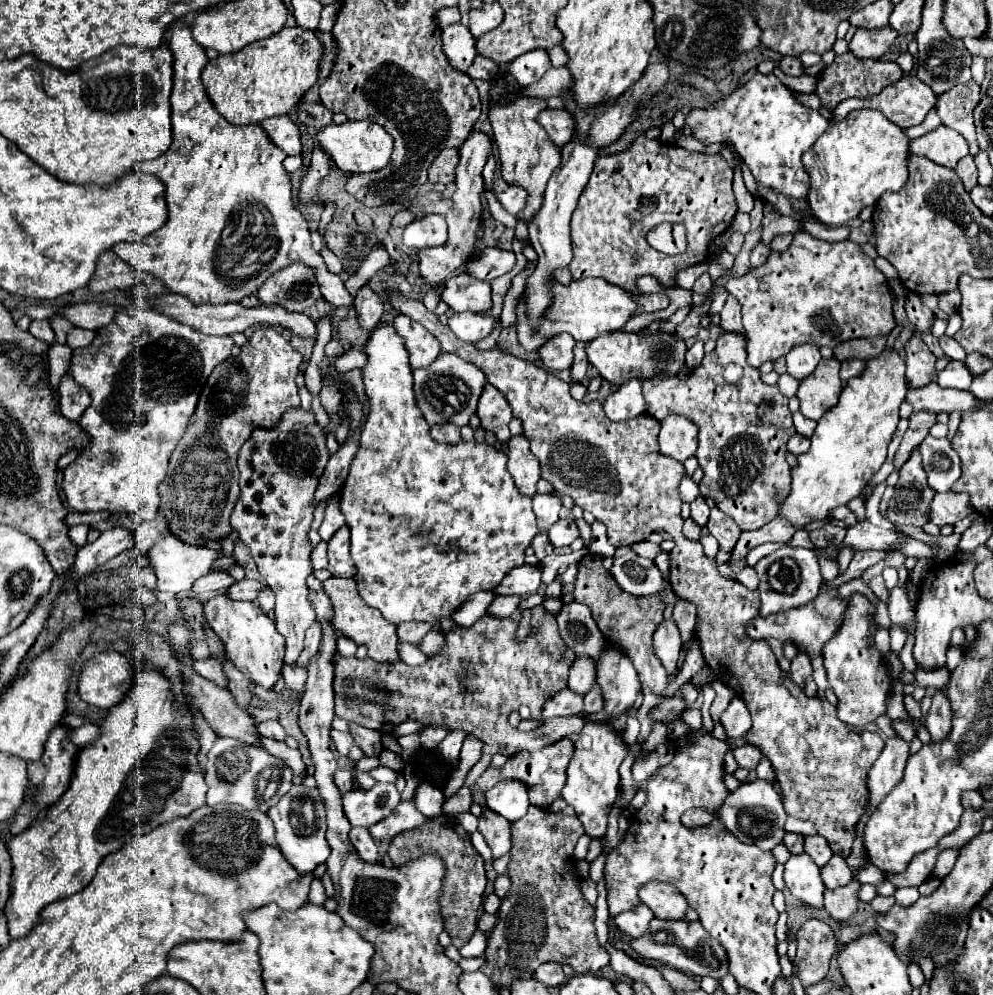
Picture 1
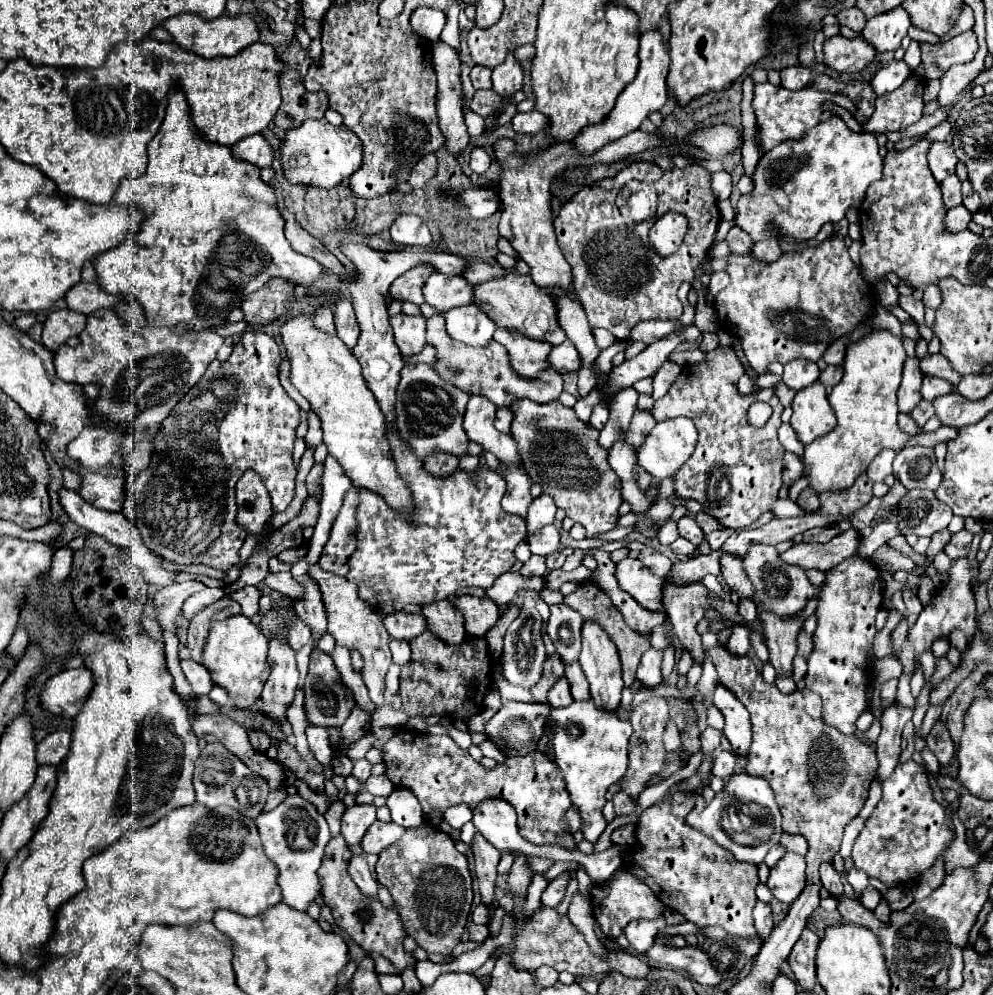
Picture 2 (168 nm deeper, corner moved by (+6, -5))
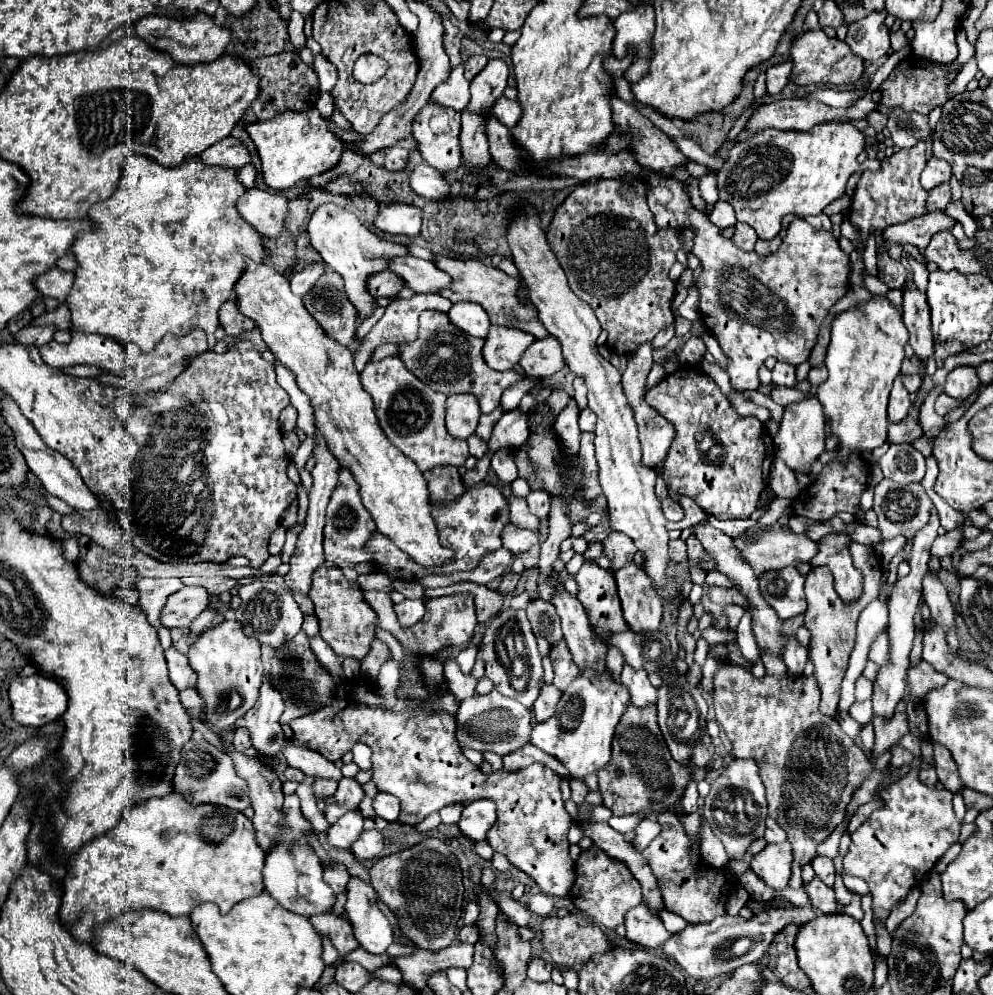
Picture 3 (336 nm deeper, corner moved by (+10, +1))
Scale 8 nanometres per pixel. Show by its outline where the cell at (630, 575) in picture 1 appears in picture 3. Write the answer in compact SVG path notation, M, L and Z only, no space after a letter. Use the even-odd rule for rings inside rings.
M631 562L623 570L615 572L615 580L623 618L629 630L637 634L655 632L661 624L663 604L659 602L655 590L651 590L651 580L643 576L643 566Z

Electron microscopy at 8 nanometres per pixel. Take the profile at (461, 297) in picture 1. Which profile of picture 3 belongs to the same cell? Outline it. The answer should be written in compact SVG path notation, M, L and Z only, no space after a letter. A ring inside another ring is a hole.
M413 256L391 258L389 270L403 278L403 282L417 294L435 294L451 284L451 278L447 278L447 274L433 266L433 262Z

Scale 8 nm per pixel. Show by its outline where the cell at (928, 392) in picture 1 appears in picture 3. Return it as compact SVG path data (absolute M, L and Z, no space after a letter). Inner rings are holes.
M939 394L939 398L937 398L937 402L935 402L935 412L939 414L939 416L945 416L951 408L955 408L955 406L959 406L961 402L955 402L953 398L947 398L947 394Z

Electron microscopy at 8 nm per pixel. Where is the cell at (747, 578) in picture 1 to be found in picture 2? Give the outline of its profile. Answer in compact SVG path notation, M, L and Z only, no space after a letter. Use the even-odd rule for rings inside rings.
M741 598L739 602L739 616L745 620L745 624L751 624L755 618L757 618L757 608L755 608L755 602L749 600L749 598Z

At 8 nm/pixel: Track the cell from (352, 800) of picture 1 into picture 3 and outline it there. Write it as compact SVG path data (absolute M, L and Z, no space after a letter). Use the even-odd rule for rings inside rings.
M351 812L339 818L329 830L327 830L327 844L333 848L349 850L351 844L361 836L363 832L363 816L361 812Z

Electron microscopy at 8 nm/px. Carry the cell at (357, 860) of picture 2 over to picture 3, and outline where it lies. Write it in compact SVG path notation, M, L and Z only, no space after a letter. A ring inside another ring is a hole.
M351 878L347 884L345 918L353 928L353 938L363 950L383 954L393 942L393 930L385 914L377 908L375 896L377 894L369 884L359 878Z

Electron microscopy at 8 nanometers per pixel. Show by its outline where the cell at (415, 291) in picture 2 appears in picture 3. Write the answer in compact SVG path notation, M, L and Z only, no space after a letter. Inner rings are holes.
M389 270L375 272L375 274L371 274L367 278L367 290L375 298L379 298L379 296L395 298L401 288L403 288L403 280L401 278L395 278L395 274L391 274Z

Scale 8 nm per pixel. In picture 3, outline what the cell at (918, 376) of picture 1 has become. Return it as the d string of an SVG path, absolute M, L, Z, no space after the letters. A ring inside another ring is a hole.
M901 376L895 378L891 396L889 396L889 408L887 408L887 420L889 422L901 422L911 408L911 394L903 388Z

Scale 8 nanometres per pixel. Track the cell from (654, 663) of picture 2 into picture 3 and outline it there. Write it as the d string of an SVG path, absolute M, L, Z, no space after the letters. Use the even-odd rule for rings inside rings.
M623 666L621 678L619 678L631 692L631 704L637 708L643 708L647 704L657 702L657 690L651 686L645 670L633 670L631 666Z

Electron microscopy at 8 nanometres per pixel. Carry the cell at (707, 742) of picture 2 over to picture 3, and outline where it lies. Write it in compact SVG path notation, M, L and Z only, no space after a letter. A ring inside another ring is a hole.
M693 780L693 782L689 782L689 786L687 786L687 790L685 790L683 798L681 798L681 812L683 814L697 812L697 798L699 798L699 794L697 794L697 782Z

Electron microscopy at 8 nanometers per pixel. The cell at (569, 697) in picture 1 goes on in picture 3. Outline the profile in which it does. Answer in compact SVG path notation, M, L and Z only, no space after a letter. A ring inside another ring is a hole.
M475 694L459 704L457 716L455 716L455 726L457 726L457 742L459 746L467 746L473 750L489 750L499 756L511 754L517 748L527 744L527 734L531 732L531 710L521 706L519 702L505 698L501 694Z

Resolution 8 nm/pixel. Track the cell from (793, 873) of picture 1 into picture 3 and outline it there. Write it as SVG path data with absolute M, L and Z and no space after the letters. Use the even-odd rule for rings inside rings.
M789 842L781 844L767 844L765 850L753 856L751 870L769 886L785 888L791 878L791 846Z

